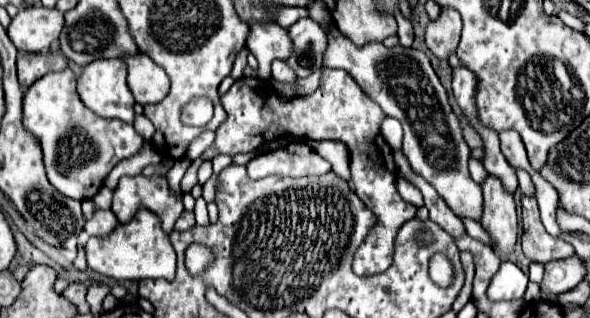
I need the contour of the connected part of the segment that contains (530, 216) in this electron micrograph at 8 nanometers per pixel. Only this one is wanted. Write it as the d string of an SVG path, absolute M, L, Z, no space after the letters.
M522 196L522 226L524 226L522 250L524 256L530 258L532 262L546 264L550 260L562 260L574 254L568 242L560 238L552 238L544 230L538 214L538 204L534 198L528 196Z

